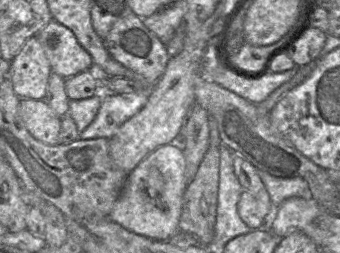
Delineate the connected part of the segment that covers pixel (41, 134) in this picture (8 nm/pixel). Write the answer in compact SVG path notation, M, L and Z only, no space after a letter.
M20 99L19 114L26 129L35 139L49 145L59 144L61 117L44 99Z

